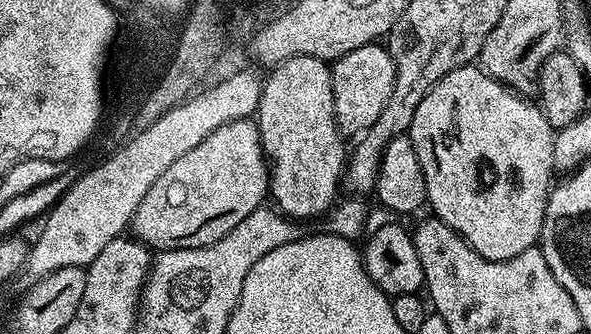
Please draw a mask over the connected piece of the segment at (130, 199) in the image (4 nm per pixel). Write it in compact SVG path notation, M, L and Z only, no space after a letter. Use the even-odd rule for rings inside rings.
M237 71L234 75L227 76L226 79L218 78L214 89L209 91L210 95L204 95L200 99L188 102L188 106L173 111L170 119L156 122L149 128L143 129L138 135L132 136L125 143L130 142L126 147L119 148L110 159L103 160L98 167L91 168L86 175L78 174L70 188L62 193L61 198L44 216L45 224L42 225L41 232L37 235L37 244L34 242L29 249L27 271L30 271L33 277L40 277L50 275L55 269L88 268L89 263L95 261L95 257L99 257L99 253L103 253L103 245L107 245L107 241L118 238L124 232L121 230L124 227L126 230L132 224L135 209L139 209L139 201L143 201L143 197L147 197L147 189L151 189L151 185L155 185L155 181L159 181L159 177L163 177L163 172L171 165L175 165L175 161L179 161L179 157L183 157L183 153L195 149L195 145L199 145L199 141L211 137L211 133L215 133L215 129L219 129L231 121L248 119L256 112L262 82L262 76L260 74L257 76L253 71Z

